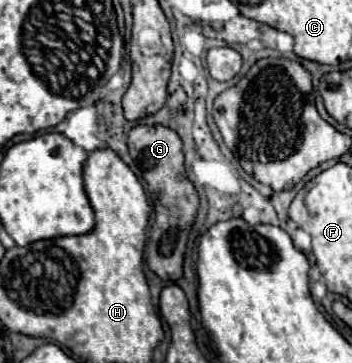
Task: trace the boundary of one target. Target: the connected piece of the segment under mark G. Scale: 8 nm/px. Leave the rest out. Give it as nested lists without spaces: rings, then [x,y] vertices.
[[[134,126],[128,134],[128,148],[130,148],[130,156],[140,166],[140,172],[144,172],[148,190],[156,194],[156,202],[154,202],[156,220],[150,230],[150,240],[146,246],[148,250],[146,264],[162,280],[172,280],[172,282],[180,280],[188,232],[192,228],[198,210],[198,194],[184,174],[182,140],[174,130],[166,126]]]

